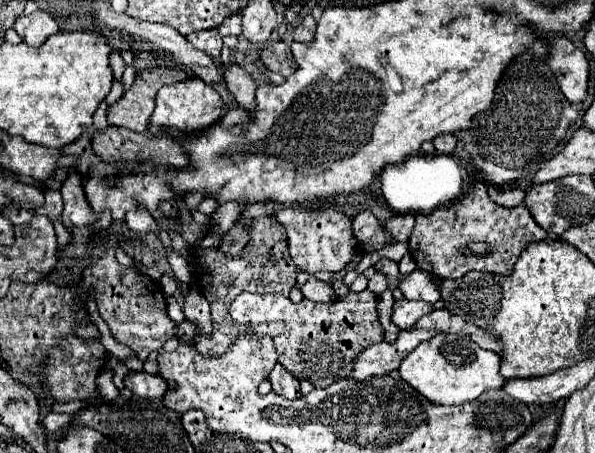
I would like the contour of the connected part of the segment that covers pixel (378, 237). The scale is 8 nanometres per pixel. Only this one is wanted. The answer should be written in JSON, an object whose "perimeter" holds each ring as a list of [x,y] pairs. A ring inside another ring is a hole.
{"perimeter":[[[361,211],[353,217],[353,233],[365,251],[381,251],[387,245],[385,229],[371,211]]]}

